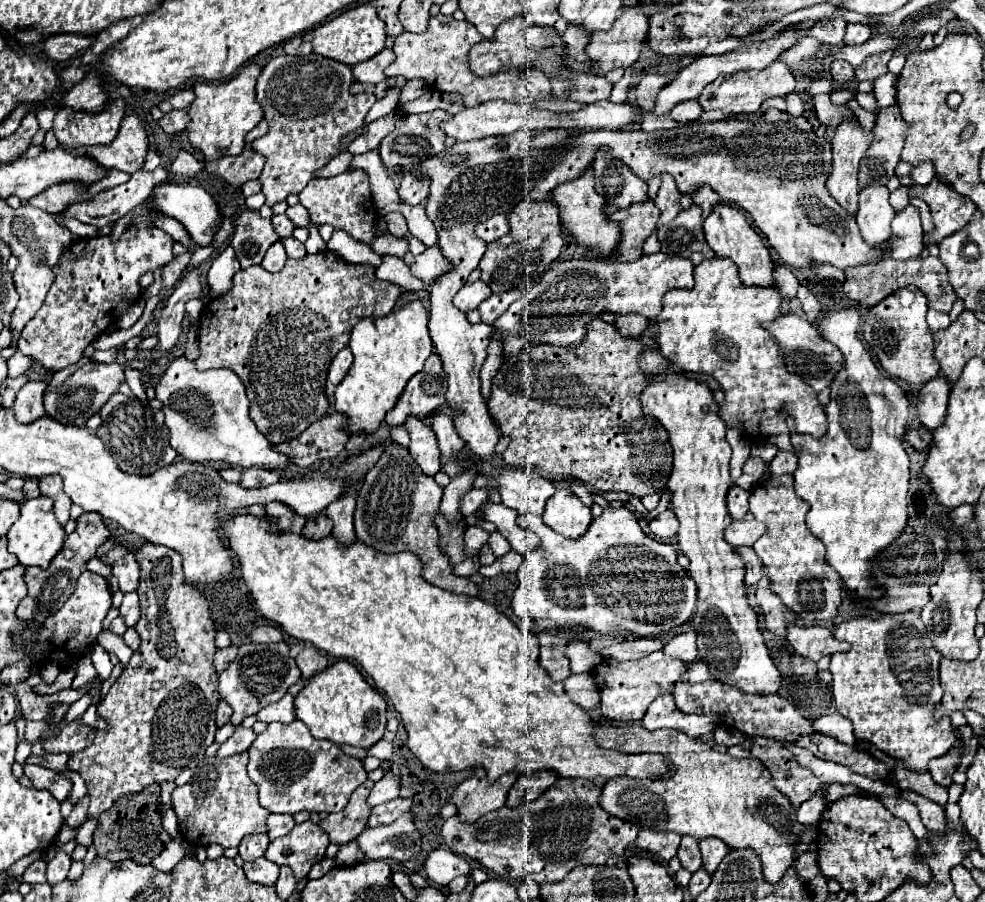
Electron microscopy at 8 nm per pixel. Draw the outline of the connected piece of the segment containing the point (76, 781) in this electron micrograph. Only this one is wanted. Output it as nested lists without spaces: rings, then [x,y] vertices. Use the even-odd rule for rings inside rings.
[[[64,771],[59,773],[72,781],[72,793],[68,795],[68,801],[70,801],[72,805],[78,805],[78,801],[86,795],[86,785],[84,785],[84,779],[82,779],[82,777],[74,771]]]

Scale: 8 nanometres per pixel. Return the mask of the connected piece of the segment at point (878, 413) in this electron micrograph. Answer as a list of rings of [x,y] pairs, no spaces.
[[[842,307],[842,309],[826,309],[820,311],[814,321],[816,331],[826,341],[832,341],[844,355],[844,365],[838,369],[832,385],[842,385],[840,393],[830,399],[826,405],[828,431],[824,437],[810,437],[796,433],[796,425],[792,417],[786,417],[786,425],[792,435],[792,447],[798,457],[798,469],[794,471],[794,489],[796,495],[810,503],[810,511],[806,515],[808,529],[826,545],[826,561],[838,571],[844,581],[844,589],[854,591],[858,597],[882,596],[879,585],[870,581],[870,559],[874,559],[886,545],[890,545],[904,529],[908,513],[906,513],[906,493],[908,493],[908,453],[904,449],[904,435],[908,427],[908,411],[910,401],[908,395],[882,371],[874,365],[870,353],[858,339],[860,329],[860,309]]]

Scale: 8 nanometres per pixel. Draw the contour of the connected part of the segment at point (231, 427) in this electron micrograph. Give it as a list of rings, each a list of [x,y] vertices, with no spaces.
[[[186,357],[174,359],[156,385],[156,397],[162,401],[166,425],[170,429],[172,449],[188,461],[214,461],[228,467],[264,467],[286,471],[292,457],[276,453],[262,437],[248,415],[250,401],[240,377],[230,369],[198,371]]]

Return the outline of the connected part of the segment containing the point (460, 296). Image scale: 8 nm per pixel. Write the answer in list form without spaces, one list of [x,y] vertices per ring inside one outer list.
[[[476,281],[476,283],[466,283],[454,297],[454,305],[460,309],[460,311],[470,311],[470,309],[476,309],[488,295],[492,295],[492,291],[488,289],[488,285],[484,285],[482,281]]]

